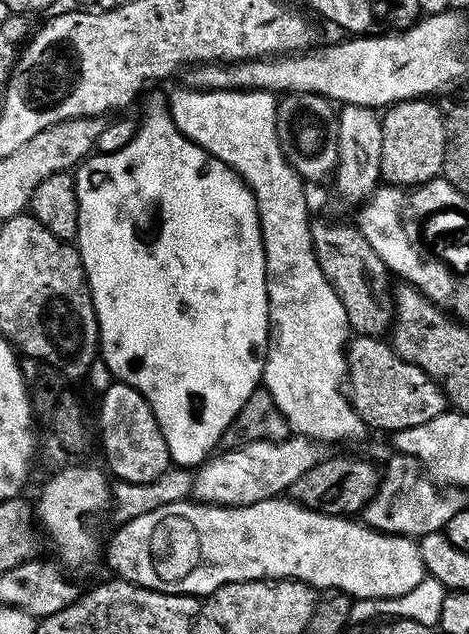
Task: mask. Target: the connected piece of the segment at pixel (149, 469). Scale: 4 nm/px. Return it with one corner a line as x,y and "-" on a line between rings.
111,383
103,393
103,406
99,409
99,429
103,432
103,453
107,456
106,468
120,481
129,483
151,483
167,469
172,468
171,452
161,435
161,427
149,407
149,403
133,387
122,383

